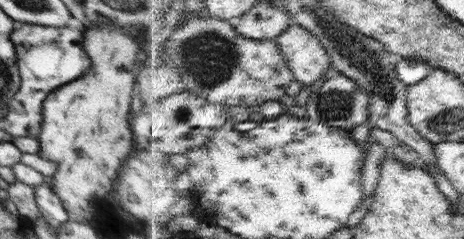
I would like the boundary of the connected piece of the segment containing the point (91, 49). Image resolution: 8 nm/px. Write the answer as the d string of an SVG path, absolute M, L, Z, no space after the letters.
M101 23L95 29L87 29L83 33L83 49L87 51L91 61L89 71L51 92L42 103L42 126L38 135L39 153L42 158L55 161L57 169L51 176L53 180L53 192L61 199L63 208L86 221L97 218L97 213L92 208L91 199L112 198L112 189L117 179L117 174L123 161L135 153L134 135L130 128L130 111L135 96L136 74L144 64L142 49L139 49L143 41L137 41L135 35L131 35L127 29L121 29L117 25Z

